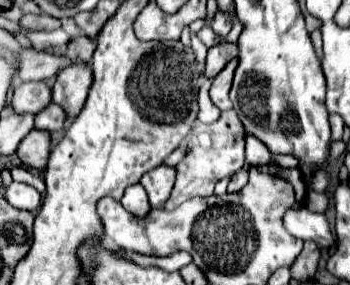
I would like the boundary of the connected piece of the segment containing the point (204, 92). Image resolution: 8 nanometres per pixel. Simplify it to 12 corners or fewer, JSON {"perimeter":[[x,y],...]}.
{"perimeter":[[204,78],[199,88],[199,120],[215,122],[219,108],[209,98],[214,78]]}

